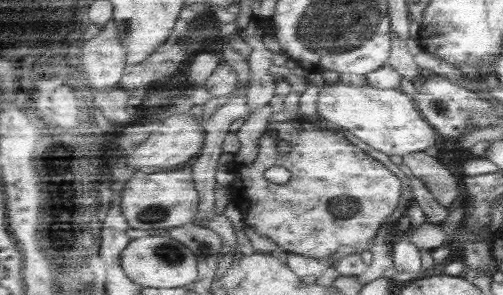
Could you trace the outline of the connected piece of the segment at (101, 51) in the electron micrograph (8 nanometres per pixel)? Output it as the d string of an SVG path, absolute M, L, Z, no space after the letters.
M112 19L102 28L102 32L97 36L87 41L85 47L83 47L83 61L81 63L85 64L85 73L89 75L89 83L95 91L99 93L109 93L111 89L117 89L119 83L121 83L121 77L123 77L123 71L127 59L127 50L123 47L121 43L118 29L116 23Z

